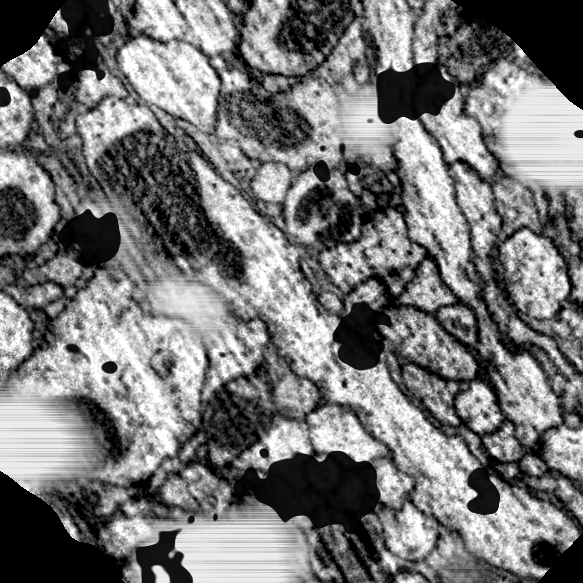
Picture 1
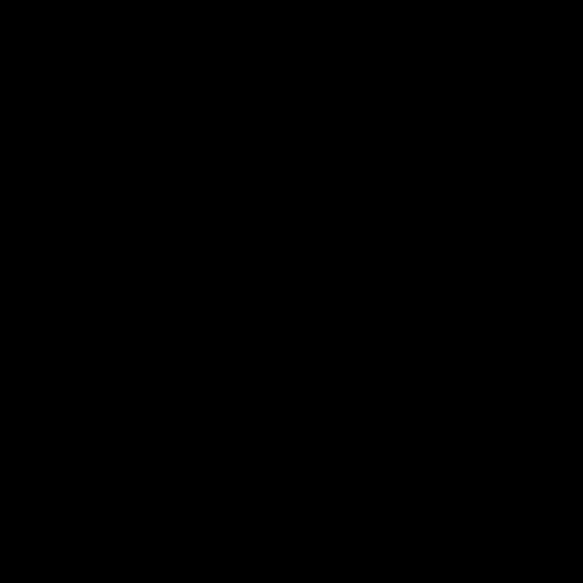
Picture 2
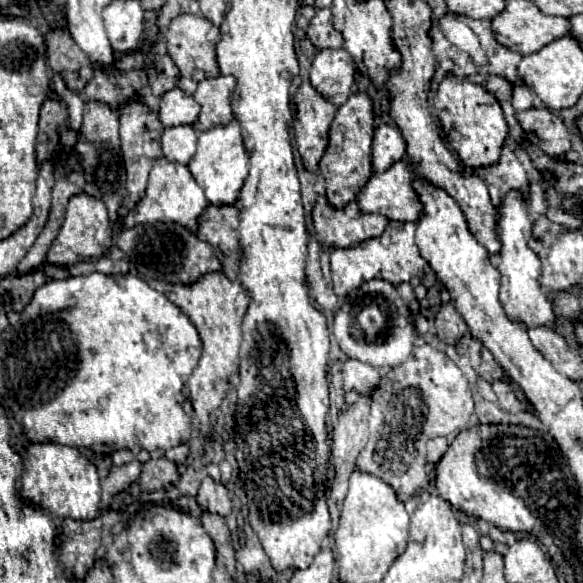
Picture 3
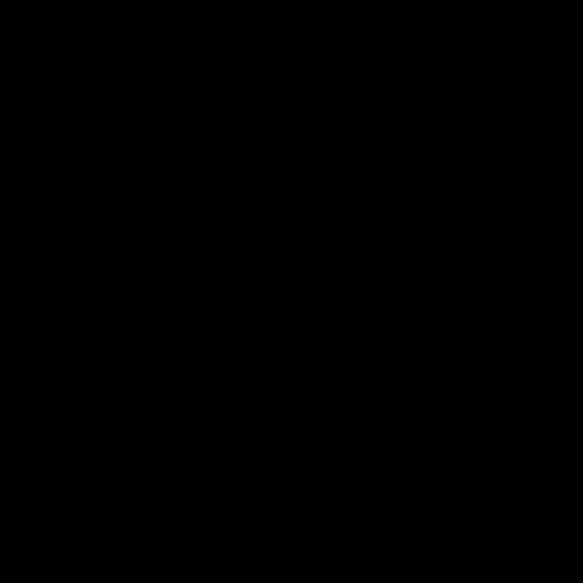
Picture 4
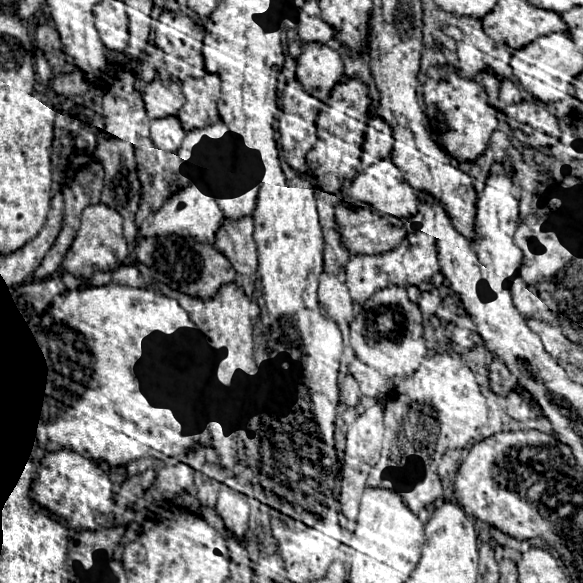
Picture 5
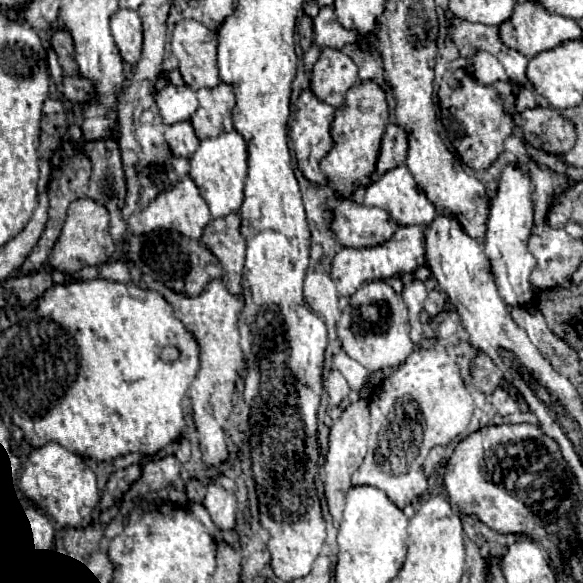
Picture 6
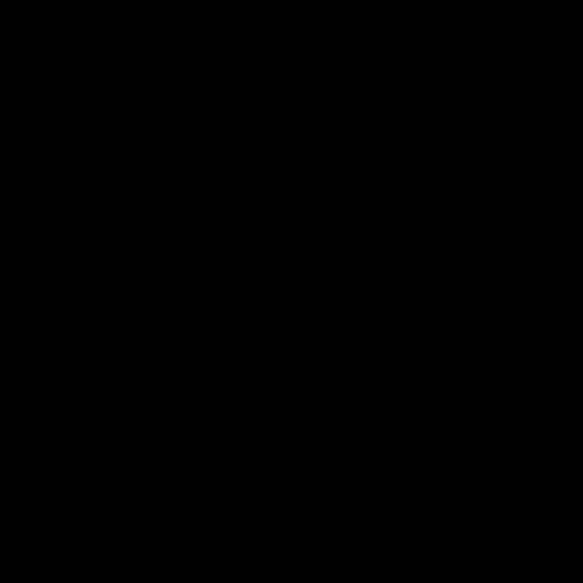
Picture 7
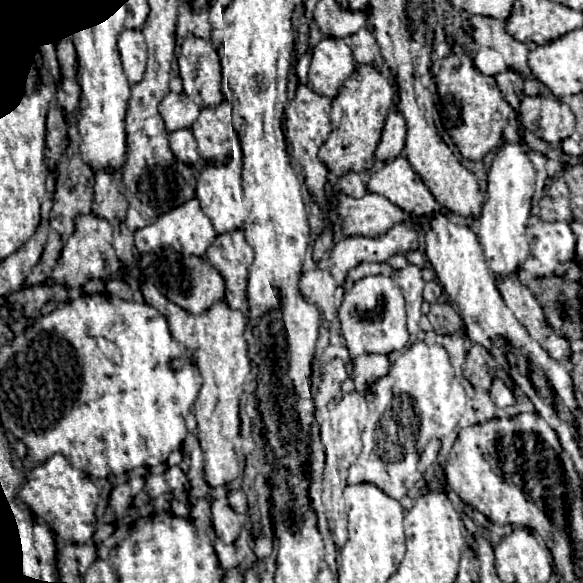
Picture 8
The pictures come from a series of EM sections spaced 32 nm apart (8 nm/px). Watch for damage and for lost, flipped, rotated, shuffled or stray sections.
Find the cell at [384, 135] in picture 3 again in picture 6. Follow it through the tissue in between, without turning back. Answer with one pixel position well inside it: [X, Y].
[393, 153]

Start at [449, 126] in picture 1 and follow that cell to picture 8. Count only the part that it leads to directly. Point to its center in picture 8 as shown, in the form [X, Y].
[511, 183]

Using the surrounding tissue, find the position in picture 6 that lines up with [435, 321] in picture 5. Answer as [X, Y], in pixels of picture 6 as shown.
[421, 314]

